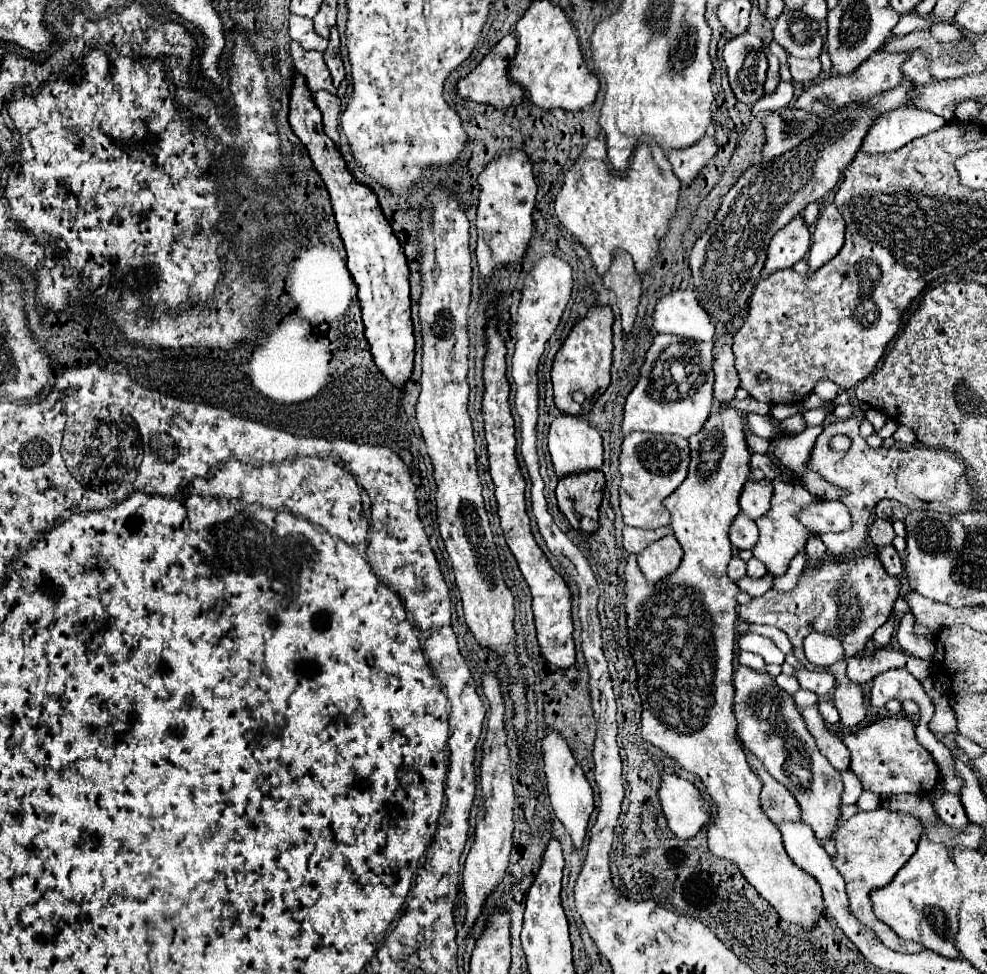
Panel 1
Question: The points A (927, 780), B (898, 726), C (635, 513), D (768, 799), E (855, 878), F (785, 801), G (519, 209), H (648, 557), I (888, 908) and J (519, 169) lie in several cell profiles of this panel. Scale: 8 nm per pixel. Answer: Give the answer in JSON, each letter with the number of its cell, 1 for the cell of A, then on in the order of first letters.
{"A":1,"B":1,"C":2,"D":3,"E":4,"F":3,"G":5,"H":6,"I":7,"J":5}

